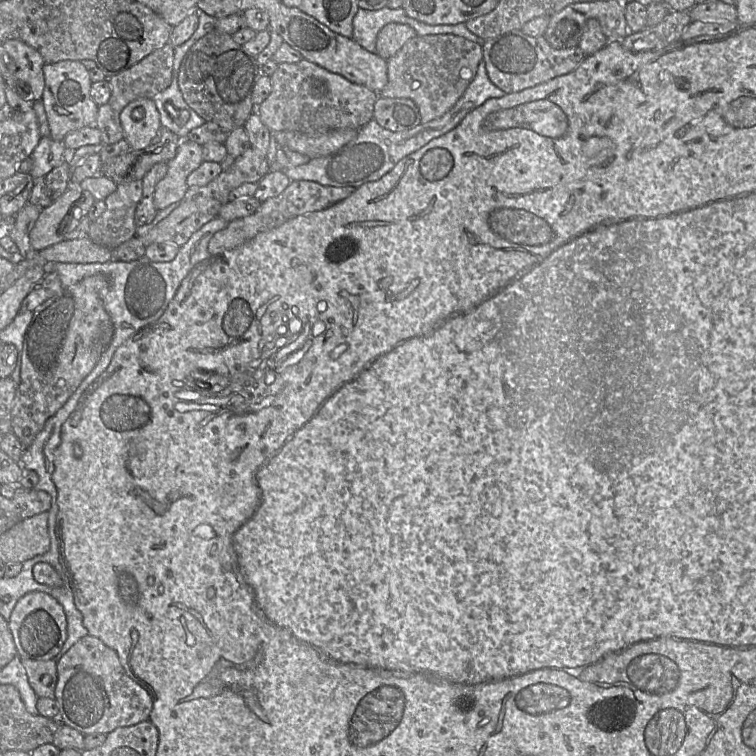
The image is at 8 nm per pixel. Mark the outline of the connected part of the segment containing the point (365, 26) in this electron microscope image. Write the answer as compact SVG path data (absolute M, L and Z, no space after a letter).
M385 6L379 10L359 8L353 19L352 39L367 51L376 53L377 35L389 23L406 24L418 35L417 29L408 23L408 19L412 20L402 7L391 9Z

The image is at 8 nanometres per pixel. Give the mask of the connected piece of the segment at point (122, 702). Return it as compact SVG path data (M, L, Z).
M94 636L81 638L62 656L57 662L57 674L54 698L59 708L57 720L83 735L108 734L116 728L132 726L149 718L153 708L150 693L126 673L117 653Z

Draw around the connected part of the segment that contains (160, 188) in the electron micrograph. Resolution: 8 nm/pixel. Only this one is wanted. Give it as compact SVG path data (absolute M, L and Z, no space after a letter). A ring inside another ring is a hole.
M189 140L181 141L175 157L167 162L165 177L156 186L154 204L157 211L183 199L188 190L188 176L201 165L202 155L202 146Z

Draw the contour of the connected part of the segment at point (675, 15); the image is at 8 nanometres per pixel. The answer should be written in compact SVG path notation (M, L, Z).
M670 11L659 24L628 33L620 41L625 49L634 53L660 50L680 39L691 22L688 11Z

